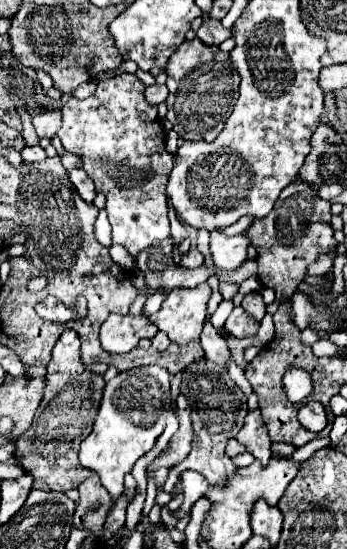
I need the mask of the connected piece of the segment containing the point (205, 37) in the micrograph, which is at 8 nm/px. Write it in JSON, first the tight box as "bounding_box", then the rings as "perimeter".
{"bounding_box":[196,19,232,45],"perimeter":[[[210,19],[200,25],[200,29],[196,31],[196,37],[206,45],[220,45],[222,41],[226,41],[232,35],[230,35],[230,29],[224,29],[220,21]]]}

